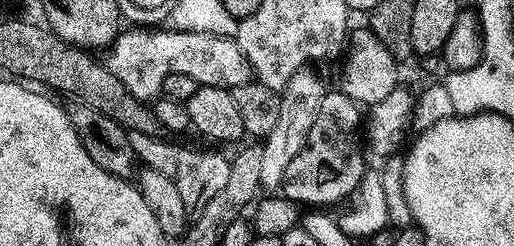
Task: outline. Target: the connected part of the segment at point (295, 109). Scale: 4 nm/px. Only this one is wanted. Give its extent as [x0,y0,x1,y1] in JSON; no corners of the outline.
[260,69,328,188]

